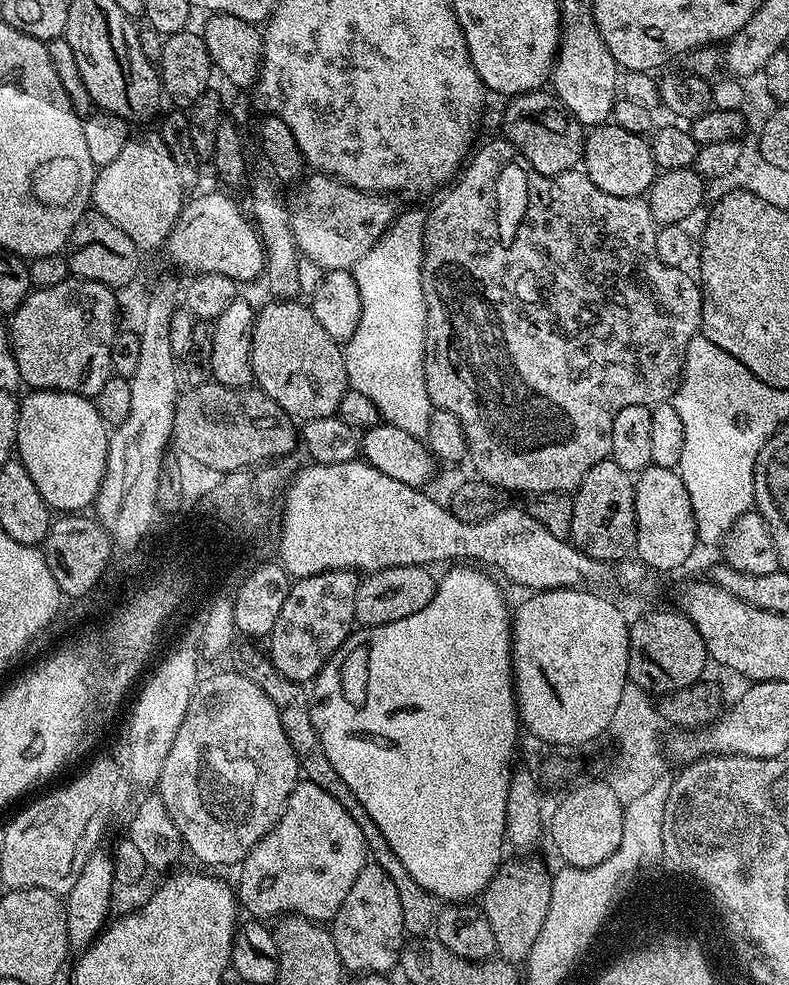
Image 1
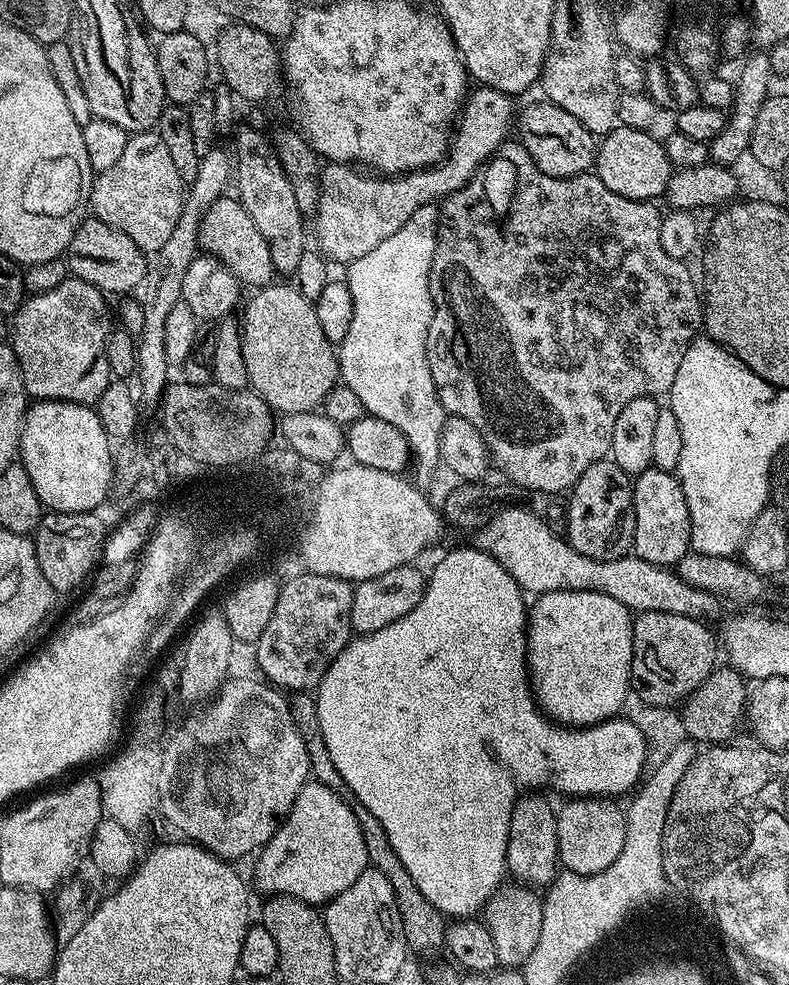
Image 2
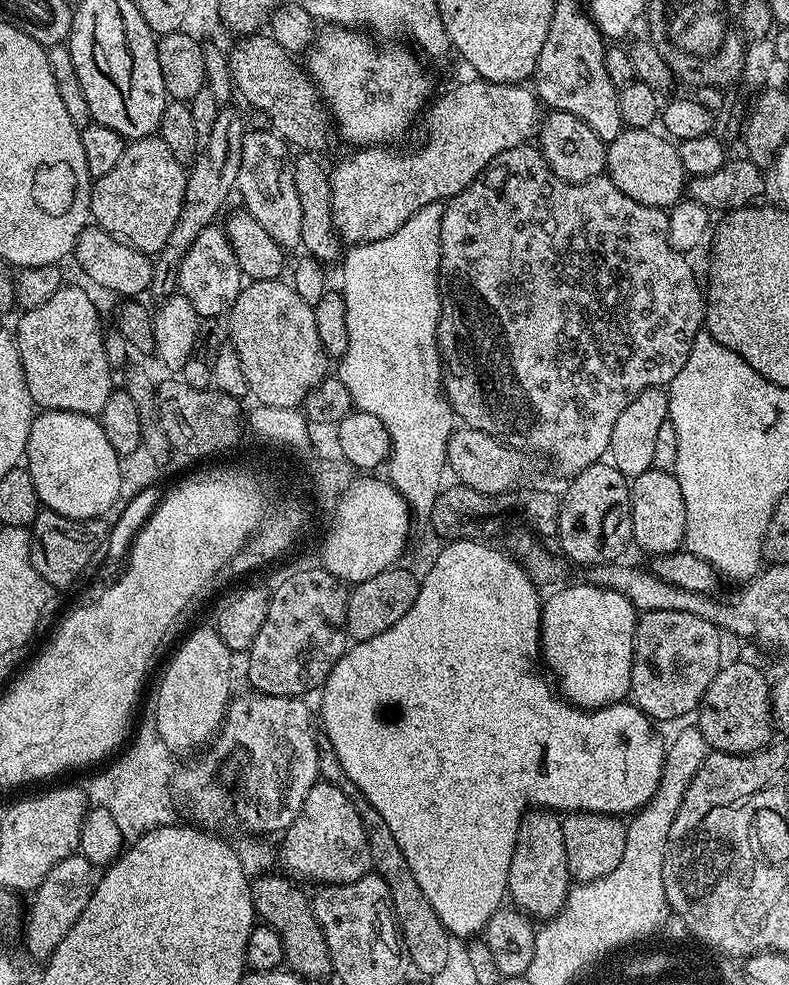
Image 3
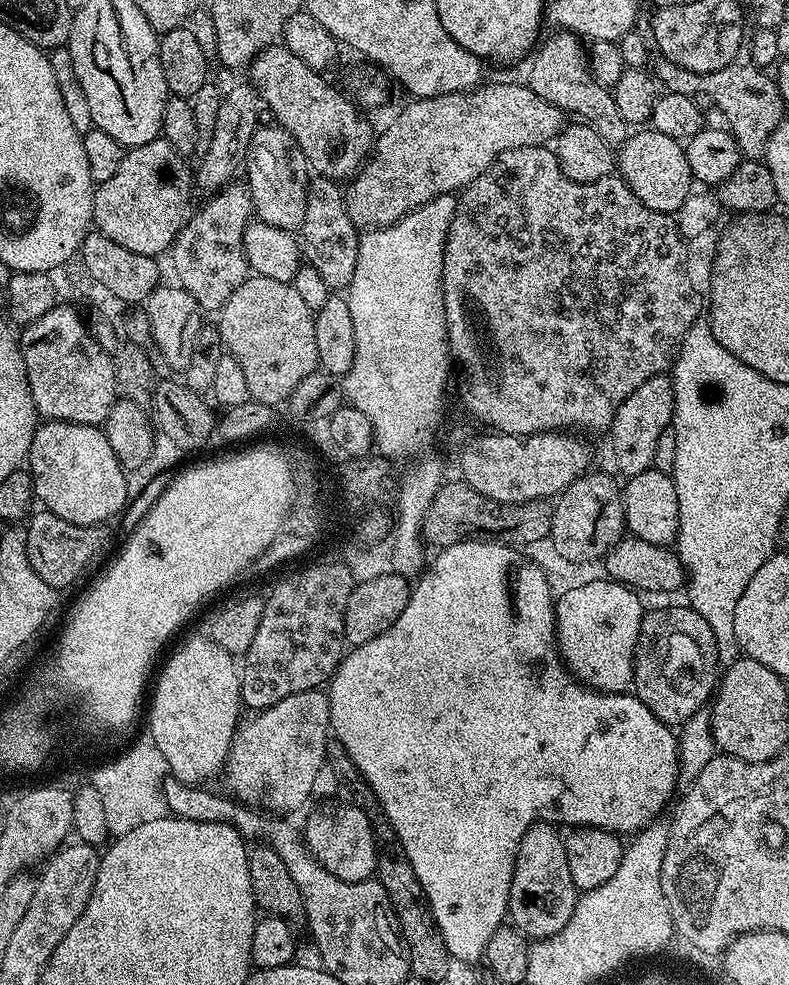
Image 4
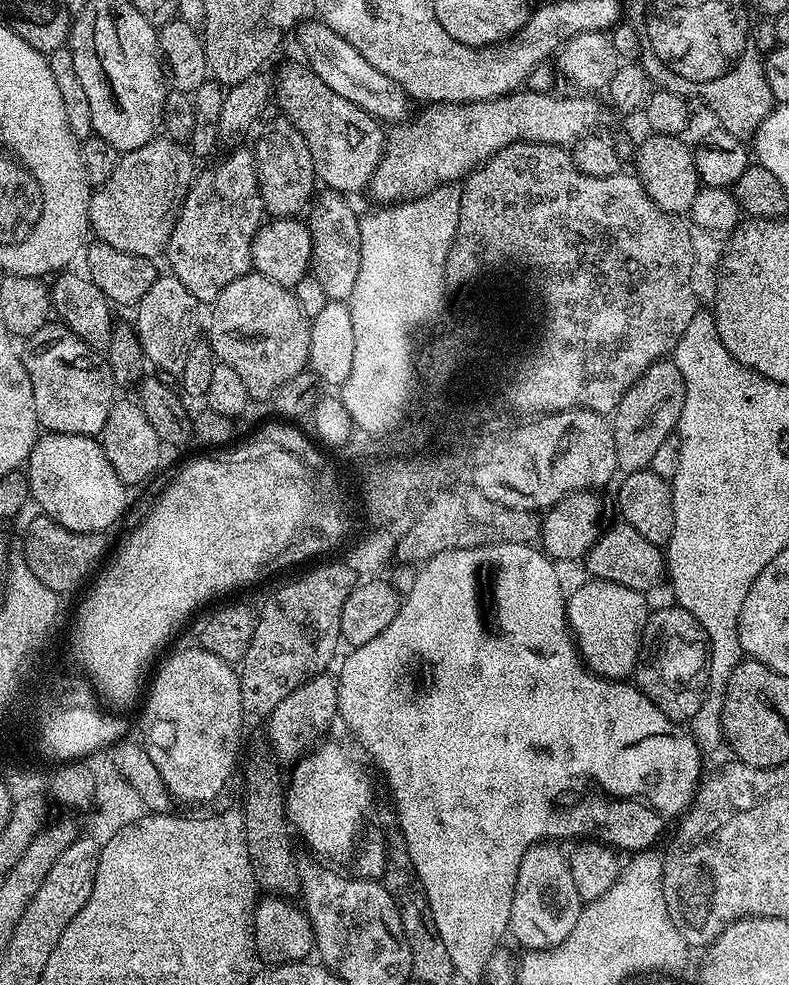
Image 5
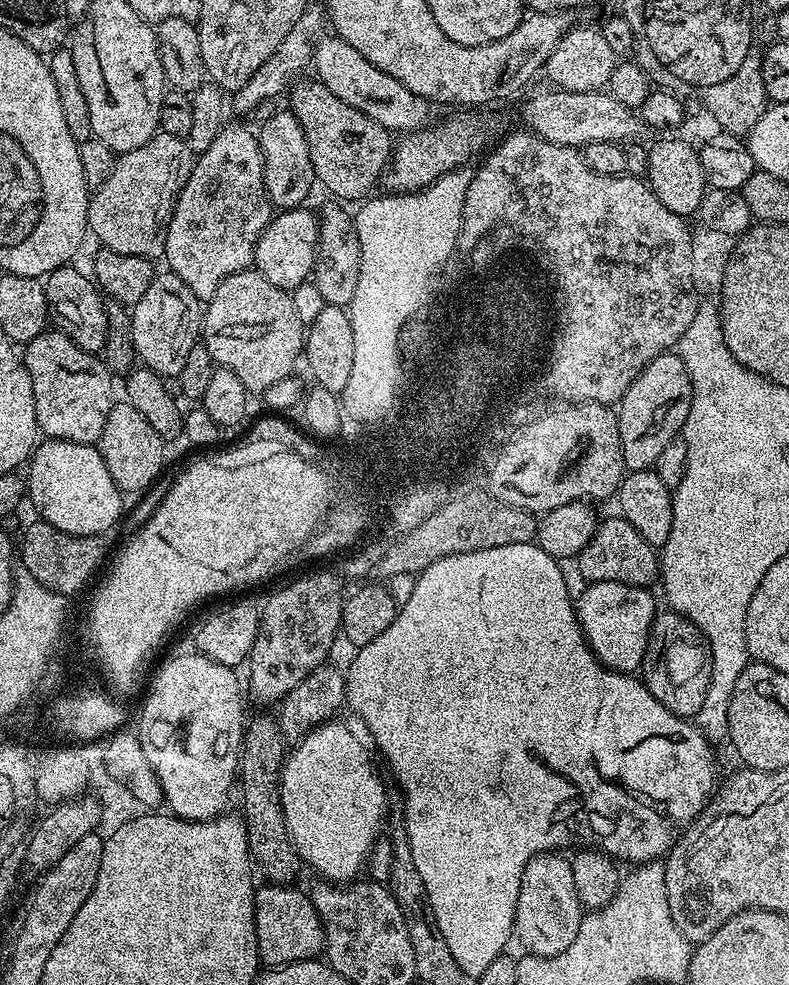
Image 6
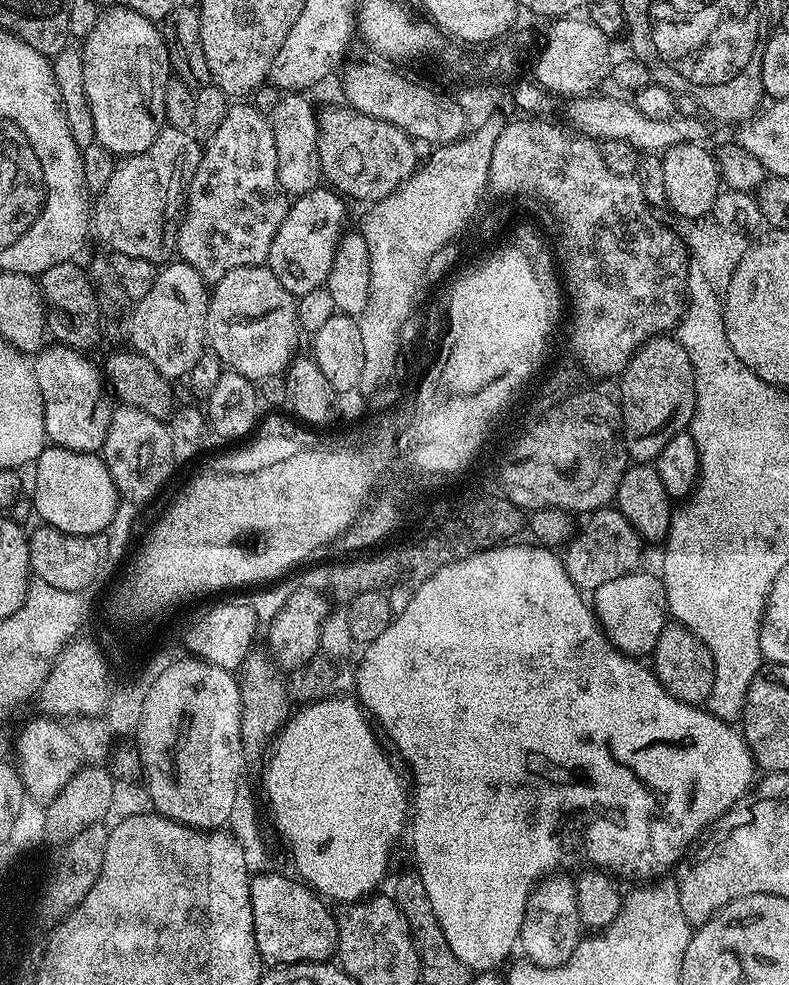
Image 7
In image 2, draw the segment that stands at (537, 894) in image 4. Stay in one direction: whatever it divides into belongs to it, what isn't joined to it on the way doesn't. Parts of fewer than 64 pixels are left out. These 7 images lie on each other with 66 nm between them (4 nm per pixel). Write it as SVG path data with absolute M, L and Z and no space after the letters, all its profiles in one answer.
M524 794L517 800L510 814L510 834L506 846L507 871L513 881L532 890L544 890L558 875L557 809L551 808L540 794Z

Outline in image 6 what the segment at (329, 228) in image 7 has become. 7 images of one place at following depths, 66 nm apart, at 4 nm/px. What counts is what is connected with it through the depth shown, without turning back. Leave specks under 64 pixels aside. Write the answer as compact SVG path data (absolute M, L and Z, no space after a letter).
M301 206L277 211L256 243L255 271L261 272L266 282L274 282L274 286L285 290L305 284L316 266L320 221L315 211L307 212L306 209L307 207Z

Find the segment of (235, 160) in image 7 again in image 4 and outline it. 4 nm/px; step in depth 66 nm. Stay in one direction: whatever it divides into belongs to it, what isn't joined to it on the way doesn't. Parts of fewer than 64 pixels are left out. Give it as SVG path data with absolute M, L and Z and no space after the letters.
M240 182L211 193L205 200L208 201L189 215L187 224L176 235L170 257L176 271L175 283L186 289L205 313L215 313L250 275L244 249L244 227L253 219L254 213L248 189Z

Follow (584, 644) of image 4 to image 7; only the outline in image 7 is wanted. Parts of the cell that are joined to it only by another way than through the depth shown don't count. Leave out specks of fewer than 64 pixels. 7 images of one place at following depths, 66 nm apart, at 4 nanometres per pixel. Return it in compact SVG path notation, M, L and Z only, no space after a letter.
M637 570L598 586L591 593L590 604L596 622L617 651L633 658L651 657L666 625L666 594L659 575Z

